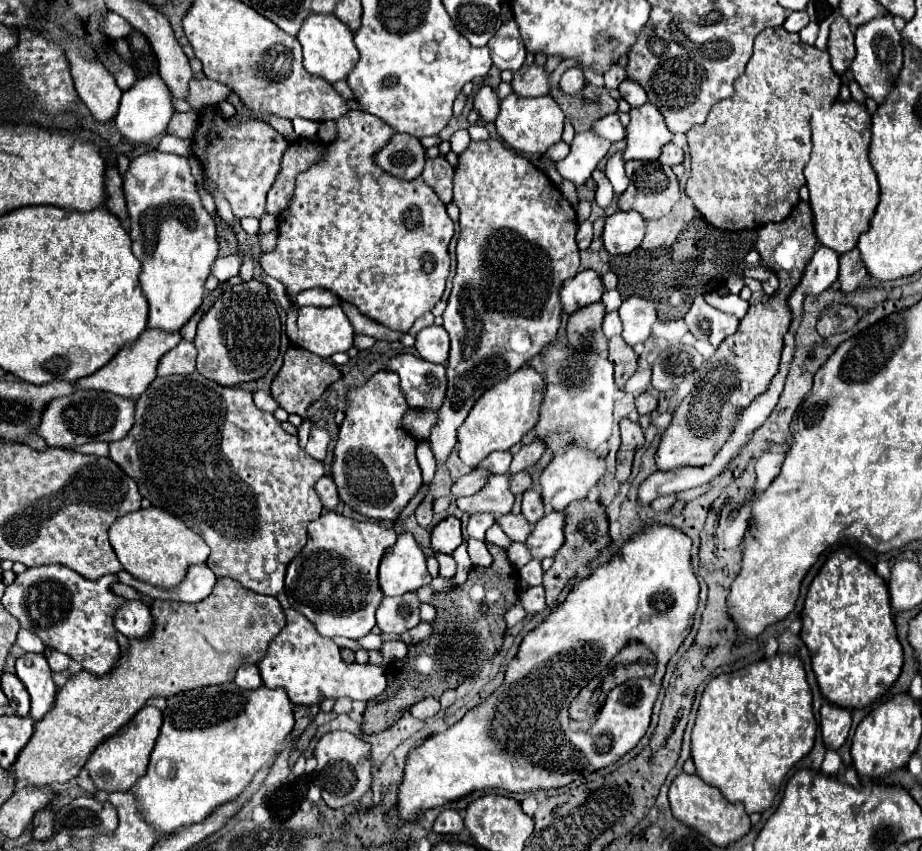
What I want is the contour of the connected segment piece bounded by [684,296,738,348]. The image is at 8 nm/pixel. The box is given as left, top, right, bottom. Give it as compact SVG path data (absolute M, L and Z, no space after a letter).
M702 296L694 300L684 320L696 338L706 338L714 348L718 348L724 338L732 336L738 330L738 318L734 314L716 310L714 306L706 304Z

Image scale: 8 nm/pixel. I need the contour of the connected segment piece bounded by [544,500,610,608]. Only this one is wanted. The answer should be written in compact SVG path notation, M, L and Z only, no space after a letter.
M576 500L566 508L566 524L564 524L564 544L554 556L554 564L548 572L544 572L544 588L546 588L546 604L552 608L568 584L570 578L576 576L576 570L582 564L588 564L598 556L602 548L608 546L610 534L608 534L608 522L604 522L604 510L600 502L590 502L590 500Z

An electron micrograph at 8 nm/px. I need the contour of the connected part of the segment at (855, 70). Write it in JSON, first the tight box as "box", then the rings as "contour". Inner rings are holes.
{"box":[852,14,902,104],"contour":[[[882,14],[856,30],[856,58],[852,62],[852,74],[854,80],[862,86],[864,94],[874,98],[878,104],[884,102],[890,86],[900,74],[902,68],[902,36],[894,26],[892,14]]]}

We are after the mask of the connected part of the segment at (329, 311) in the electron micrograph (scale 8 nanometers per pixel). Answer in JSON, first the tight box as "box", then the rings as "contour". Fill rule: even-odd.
{"box":[298,306,354,358],"contour":[[[340,306],[298,310],[298,346],[322,358],[348,352],[354,342],[354,328]]]}

